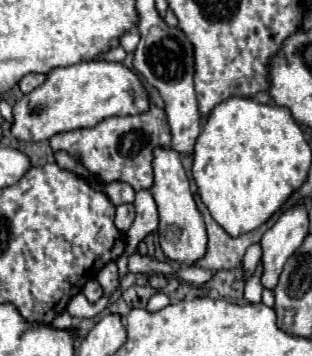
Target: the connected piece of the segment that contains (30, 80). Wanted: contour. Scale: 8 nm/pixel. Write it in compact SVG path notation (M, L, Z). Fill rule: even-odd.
M28 73L28 75L20 81L20 89L22 89L22 93L30 93L30 91L34 91L36 87L40 87L44 81L46 81L46 75L44 75L44 73Z

